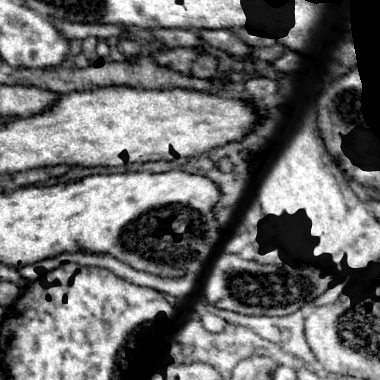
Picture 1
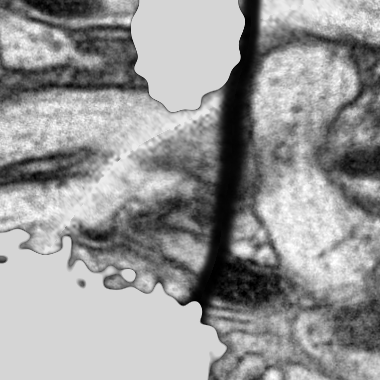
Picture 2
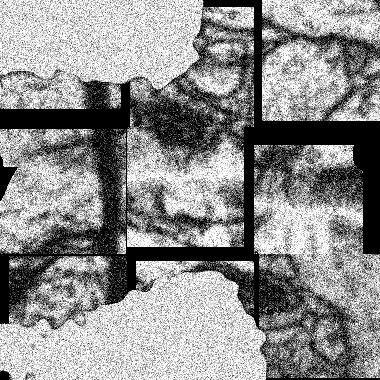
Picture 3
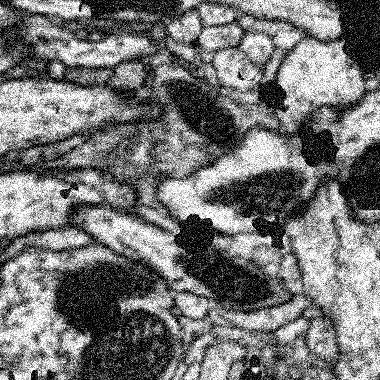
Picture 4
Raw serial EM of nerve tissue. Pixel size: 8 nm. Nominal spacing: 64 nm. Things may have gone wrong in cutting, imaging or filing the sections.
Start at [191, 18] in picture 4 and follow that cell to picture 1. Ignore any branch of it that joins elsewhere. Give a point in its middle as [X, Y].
[204, 70]

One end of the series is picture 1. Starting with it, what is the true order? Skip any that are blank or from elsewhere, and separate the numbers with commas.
1, 2, 3, 4

